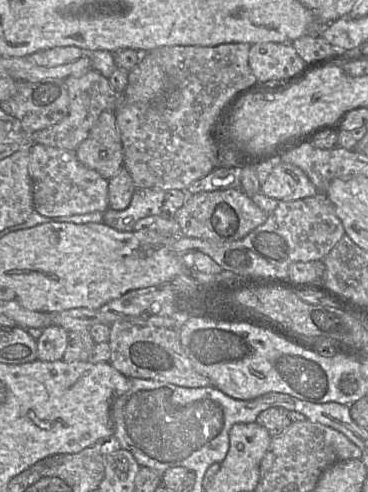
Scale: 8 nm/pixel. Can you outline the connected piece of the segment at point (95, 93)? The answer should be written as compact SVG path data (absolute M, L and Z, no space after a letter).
M90 69L80 77L68 77L65 79L65 84L69 97L66 116L58 123L31 134L33 143L65 150L75 150L86 139L100 114L106 110L115 111L119 104L119 94L111 87L109 78L94 69Z

